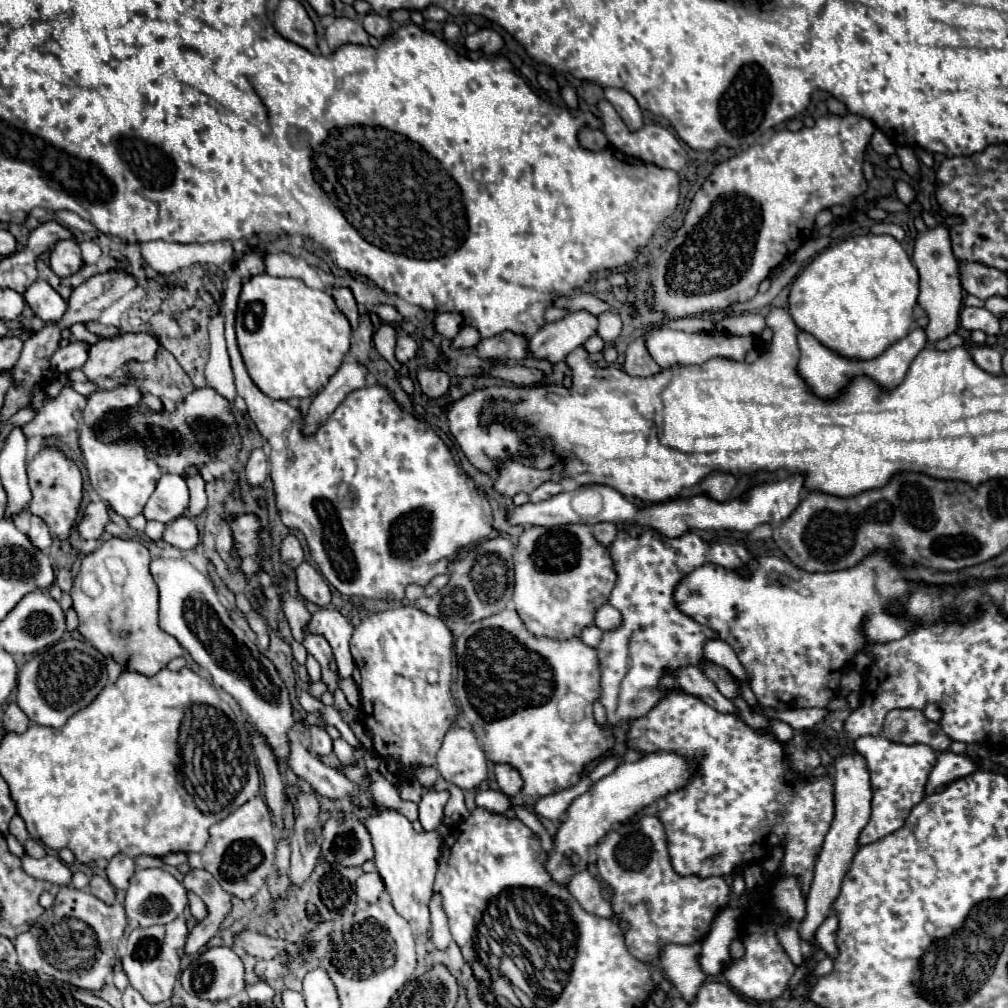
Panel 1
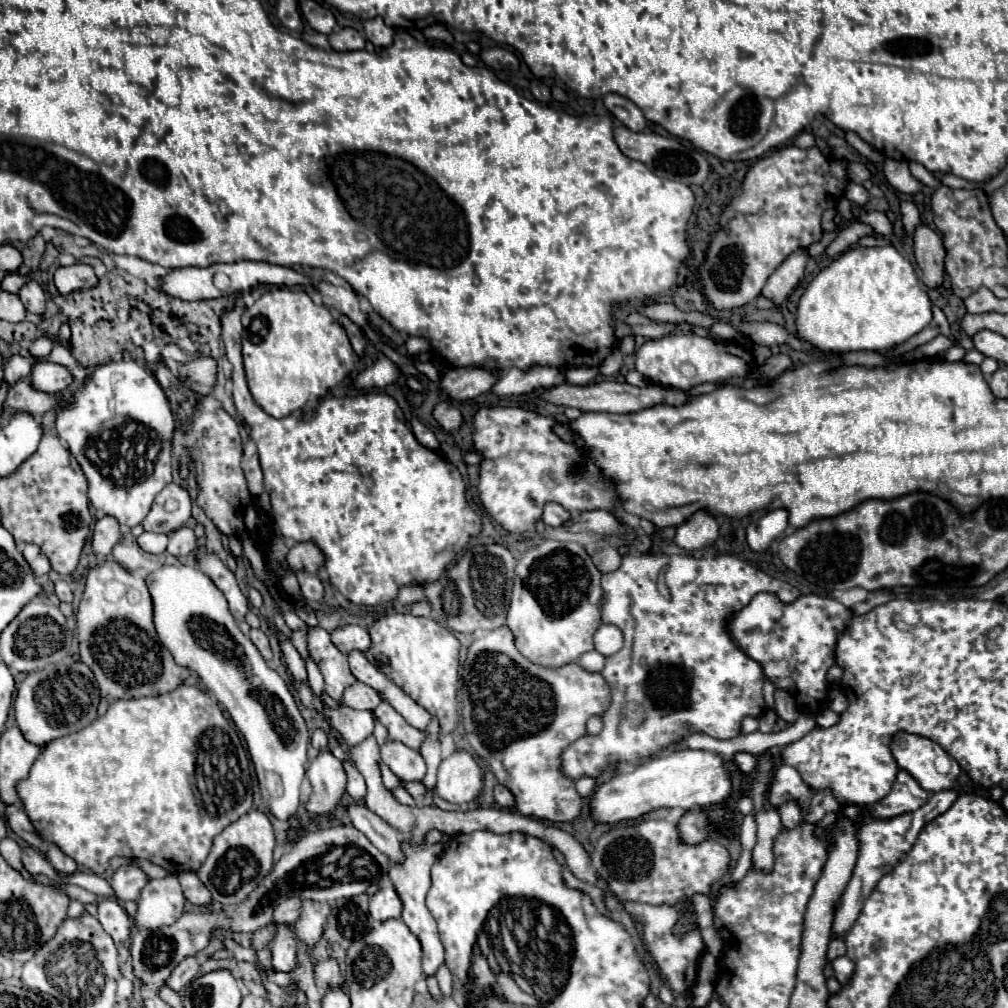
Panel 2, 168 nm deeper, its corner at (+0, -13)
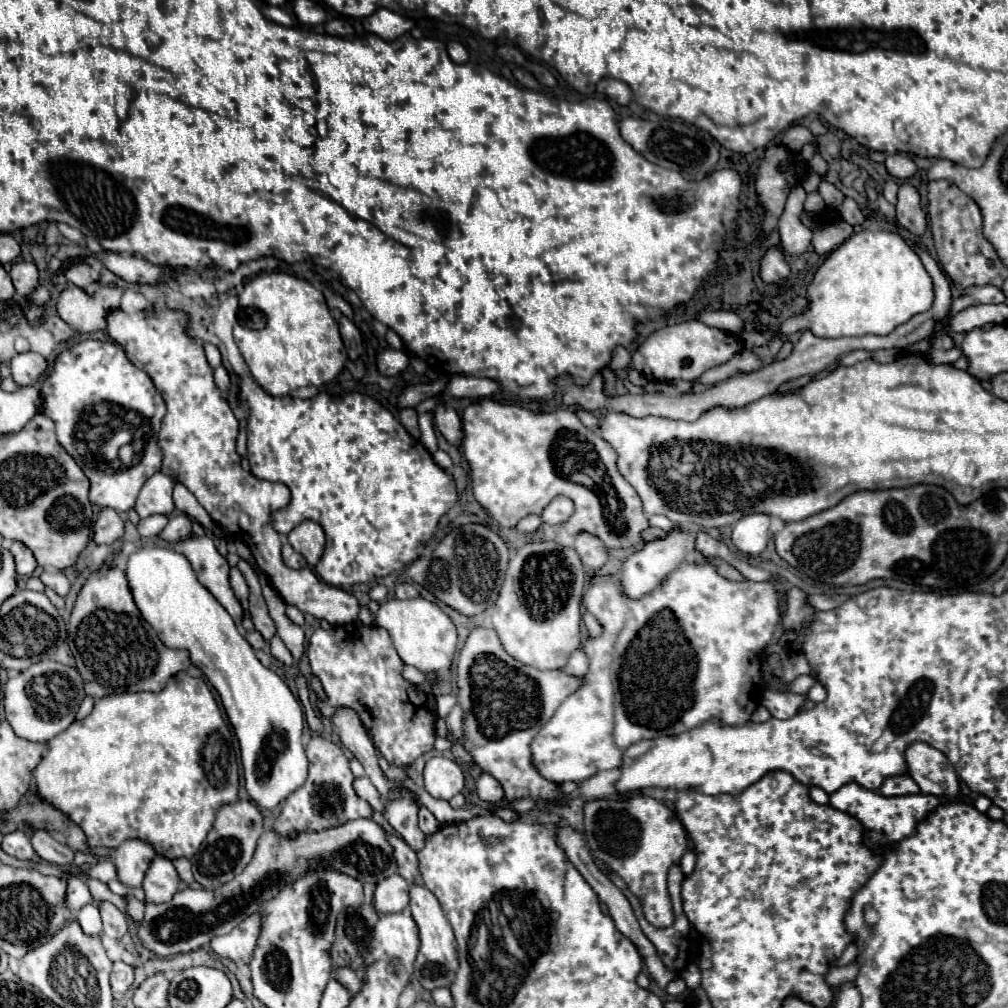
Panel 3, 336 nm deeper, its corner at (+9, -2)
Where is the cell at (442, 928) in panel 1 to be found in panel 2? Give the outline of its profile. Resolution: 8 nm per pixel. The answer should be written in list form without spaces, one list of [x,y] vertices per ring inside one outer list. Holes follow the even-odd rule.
[[[442,964],[442,966],[438,968],[436,978],[438,978],[438,984],[440,984],[442,994],[444,994],[444,996],[450,996],[450,992],[452,992],[452,974],[450,974],[450,968],[448,968],[446,964]]]

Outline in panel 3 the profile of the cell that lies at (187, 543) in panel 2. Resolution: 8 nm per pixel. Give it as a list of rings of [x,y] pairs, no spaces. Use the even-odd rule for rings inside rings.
[[[173,513],[159,537],[169,543],[177,543],[181,539],[187,539],[189,535],[191,535],[191,519],[185,513]]]

